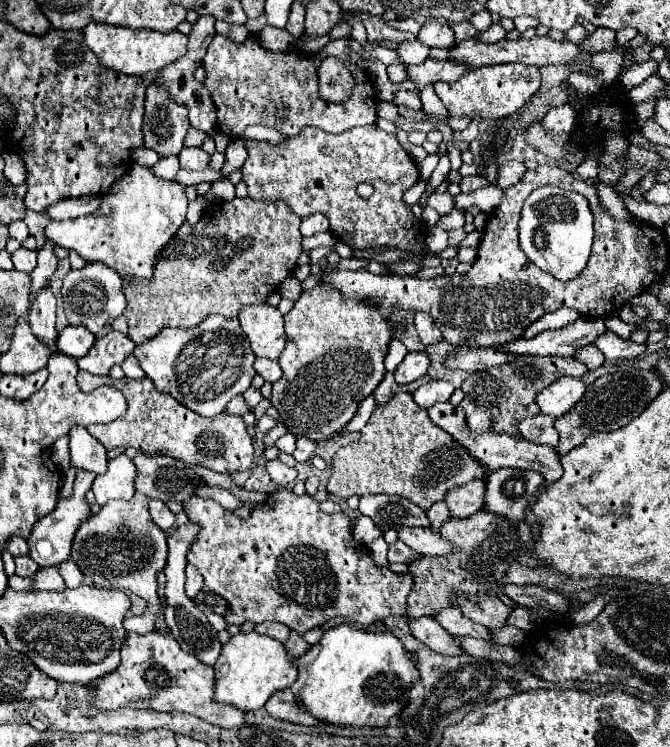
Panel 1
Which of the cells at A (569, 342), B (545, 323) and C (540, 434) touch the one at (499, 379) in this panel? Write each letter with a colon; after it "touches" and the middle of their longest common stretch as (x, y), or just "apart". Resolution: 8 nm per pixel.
A: touches (545, 355)
B: apart
C: touches (524, 419)

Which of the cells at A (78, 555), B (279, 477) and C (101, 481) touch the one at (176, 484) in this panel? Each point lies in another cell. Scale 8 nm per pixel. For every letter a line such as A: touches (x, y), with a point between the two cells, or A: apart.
A: touches (143, 493)
B: apart
C: touches (137, 474)

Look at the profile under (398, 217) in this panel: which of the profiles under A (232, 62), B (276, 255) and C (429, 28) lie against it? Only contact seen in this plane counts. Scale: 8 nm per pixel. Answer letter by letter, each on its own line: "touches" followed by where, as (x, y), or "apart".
A: touches (327, 131)
B: touches (277, 200)
C: apart

